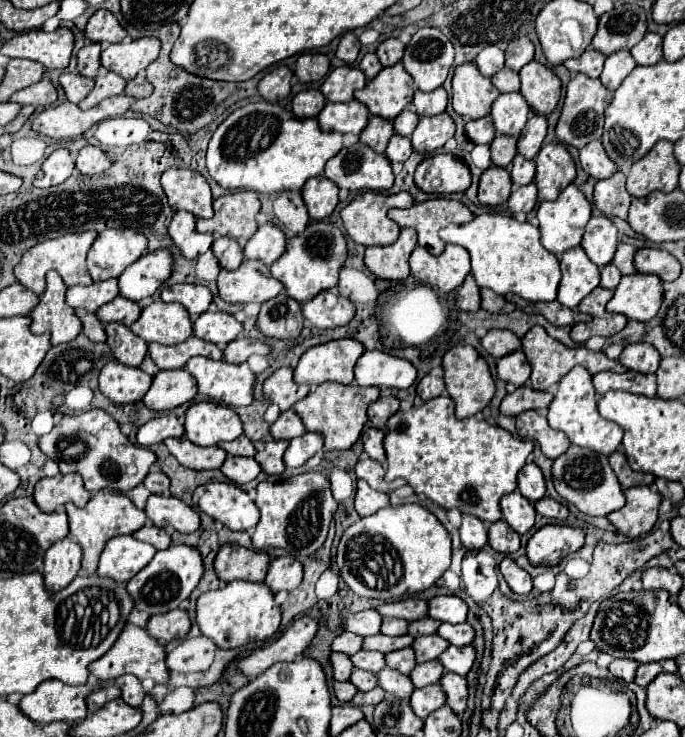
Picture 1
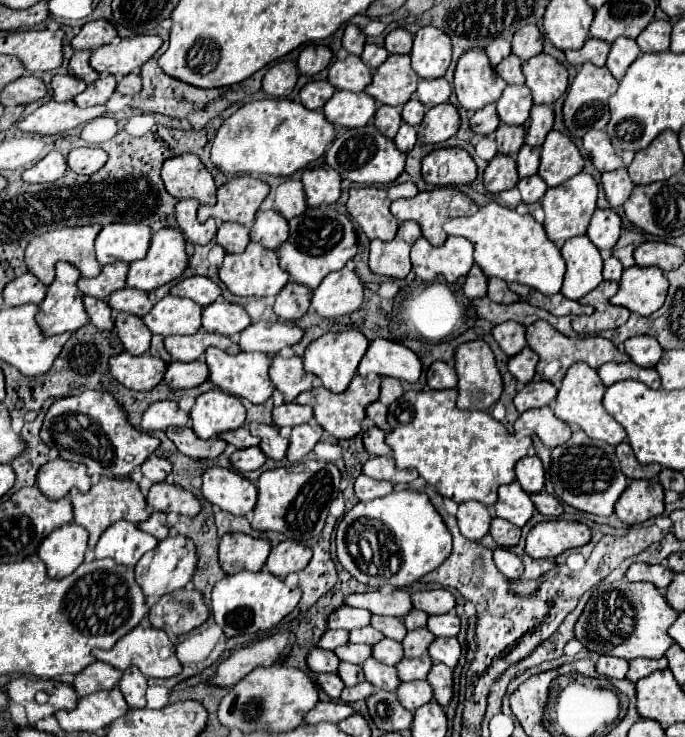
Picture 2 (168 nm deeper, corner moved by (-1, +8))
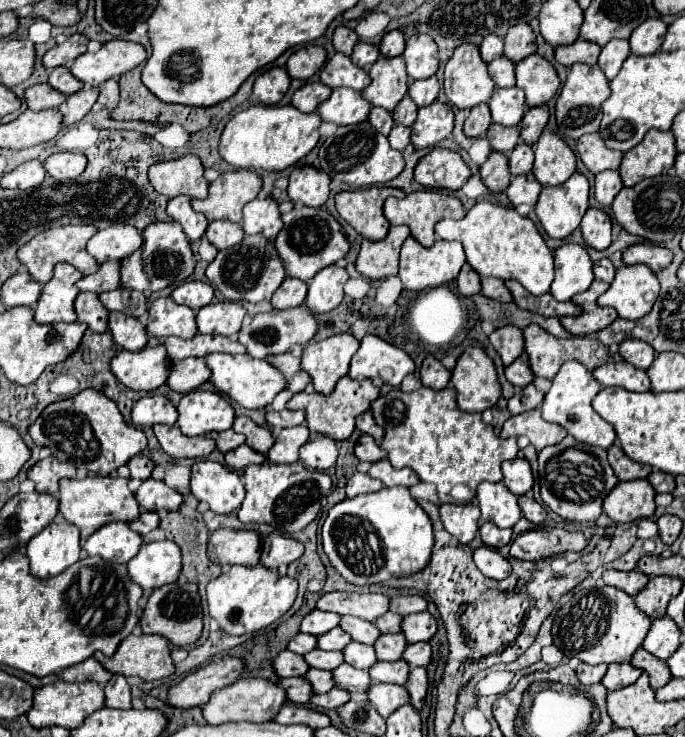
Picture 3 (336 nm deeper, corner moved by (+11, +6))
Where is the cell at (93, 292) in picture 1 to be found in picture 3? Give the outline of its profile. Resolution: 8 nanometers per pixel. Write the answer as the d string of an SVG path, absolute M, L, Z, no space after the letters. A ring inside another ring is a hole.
M104 262L100 264L98 272L84 276L82 280L76 282L78 288L82 292L106 292L106 290L114 290L120 286L120 262ZM84 288L106 288L106 290L84 290Z

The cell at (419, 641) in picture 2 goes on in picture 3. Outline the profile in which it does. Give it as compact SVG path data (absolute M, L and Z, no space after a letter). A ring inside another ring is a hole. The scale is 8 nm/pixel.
M398 632L398 634L382 634L374 644L376 658L382 660L382 662L400 660L404 648L406 648L406 640L404 640L402 632Z

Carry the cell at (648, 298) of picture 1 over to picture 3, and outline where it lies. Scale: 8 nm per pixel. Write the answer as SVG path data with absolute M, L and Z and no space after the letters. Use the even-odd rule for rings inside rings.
M622 266L610 288L598 298L600 306L610 306L620 318L638 320L652 310L660 292L656 274L646 266Z

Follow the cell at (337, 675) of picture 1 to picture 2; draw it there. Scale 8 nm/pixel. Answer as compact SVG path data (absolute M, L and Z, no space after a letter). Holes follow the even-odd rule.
M314 648L310 650L310 656L308 656L308 666L310 670L314 672L336 672L338 670L338 664L340 664L340 658L330 652L330 650L322 650L322 648Z

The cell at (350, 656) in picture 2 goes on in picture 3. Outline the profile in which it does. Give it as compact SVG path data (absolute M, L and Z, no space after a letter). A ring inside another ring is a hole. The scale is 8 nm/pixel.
M312 650L304 656L304 660L310 668L318 670L332 670L344 662L342 652L324 652L324 650Z

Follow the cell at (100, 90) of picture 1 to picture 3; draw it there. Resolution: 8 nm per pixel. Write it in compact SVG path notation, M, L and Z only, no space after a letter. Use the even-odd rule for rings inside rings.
M92 88L92 90L80 90L80 92L68 96L68 98L58 106L60 114L64 116L62 128L68 128L68 126L80 122L80 120L90 112L90 108L92 108L92 104L96 102L96 98L98 98L98 90L96 90L96 88Z

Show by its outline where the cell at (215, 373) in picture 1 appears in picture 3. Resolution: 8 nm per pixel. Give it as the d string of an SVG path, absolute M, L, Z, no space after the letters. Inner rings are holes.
M212 354L206 356L206 364L212 370L210 382L228 398L238 402L240 406L248 410L258 410L266 408L276 394L280 394L286 388L286 378L280 370L270 366L266 360L254 360L252 356L232 356L232 354Z

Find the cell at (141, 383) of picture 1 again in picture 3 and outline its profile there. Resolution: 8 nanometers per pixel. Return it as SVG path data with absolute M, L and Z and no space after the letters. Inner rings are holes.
M158 344L154 348L146 346L140 352L128 352L122 350L112 360L112 372L114 376L128 386L130 390L144 390L154 392L168 380L168 354L164 344Z

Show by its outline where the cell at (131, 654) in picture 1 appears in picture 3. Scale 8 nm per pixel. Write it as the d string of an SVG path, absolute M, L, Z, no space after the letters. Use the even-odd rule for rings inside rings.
M128 636L114 656L108 658L102 652L96 652L94 658L112 674L138 676L142 680L158 680L174 672L170 642L162 636Z

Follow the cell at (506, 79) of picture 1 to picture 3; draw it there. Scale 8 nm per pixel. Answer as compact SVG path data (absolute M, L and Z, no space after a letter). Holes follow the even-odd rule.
M500 56L488 64L488 72L496 86L500 88L510 88L514 86L514 62L508 60L506 56Z

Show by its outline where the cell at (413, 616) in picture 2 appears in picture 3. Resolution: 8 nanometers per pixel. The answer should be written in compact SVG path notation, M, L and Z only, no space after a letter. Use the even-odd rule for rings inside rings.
M386 612L380 618L376 618L374 626L382 632L382 634L392 634L392 632L400 632L400 620L402 616L394 614L394 612Z

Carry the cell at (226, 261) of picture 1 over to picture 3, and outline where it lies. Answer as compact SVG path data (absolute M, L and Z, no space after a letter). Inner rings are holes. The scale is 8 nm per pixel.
M214 220L214 222L208 224L206 238L208 238L218 250L224 250L224 248L230 248L230 246L238 244L238 242L244 238L244 230L242 230L238 224L234 224L234 222Z

